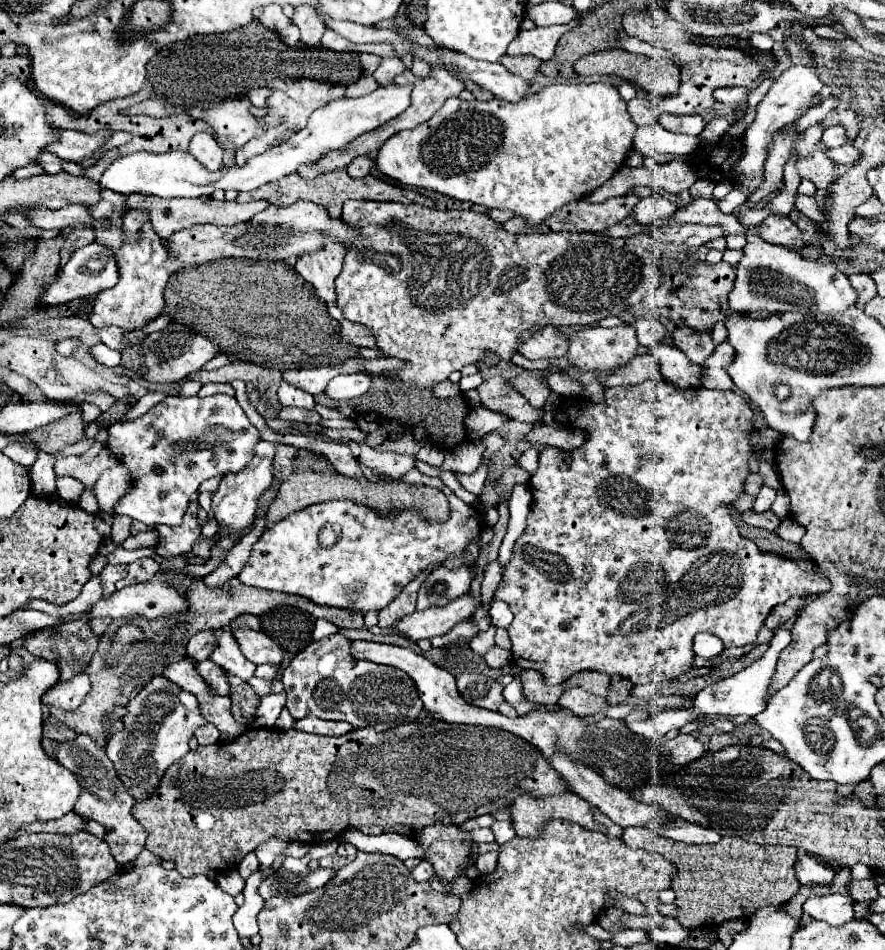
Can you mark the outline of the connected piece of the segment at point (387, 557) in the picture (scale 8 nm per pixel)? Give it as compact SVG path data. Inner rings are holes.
M413 469L403 475L403 481L443 491L451 505L451 519L447 523L427 523L415 511L379 517L375 511L351 501L311 505L263 531L247 565L239 573L239 581L251 587L293 593L321 605L359 613L383 609L419 571L435 561L445 561L449 555L463 553L469 542L481 533L477 511L463 503L439 477L429 477ZM327 527L337 533L337 541L331 547L321 543L321 533Z

